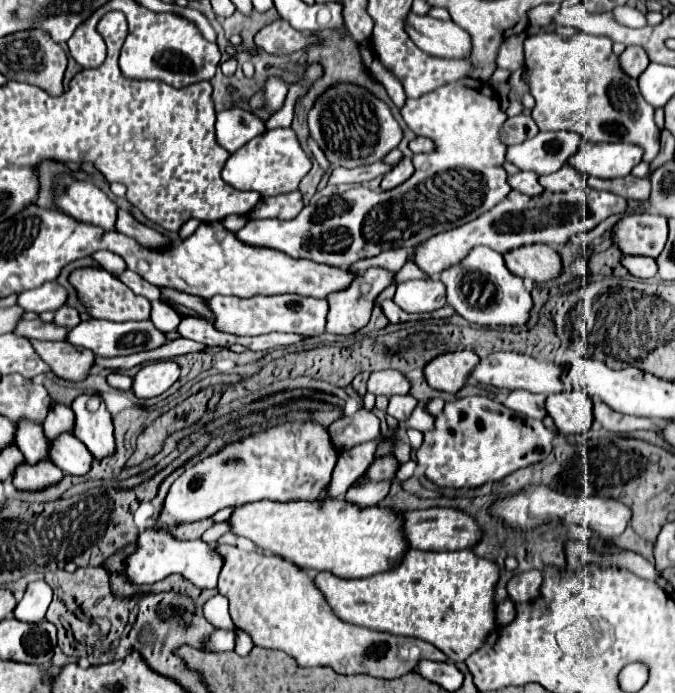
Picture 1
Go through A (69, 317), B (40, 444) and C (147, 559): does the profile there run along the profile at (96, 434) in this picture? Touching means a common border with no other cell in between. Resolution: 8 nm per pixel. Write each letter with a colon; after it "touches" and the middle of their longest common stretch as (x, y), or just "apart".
A: apart
B: apart
C: apart

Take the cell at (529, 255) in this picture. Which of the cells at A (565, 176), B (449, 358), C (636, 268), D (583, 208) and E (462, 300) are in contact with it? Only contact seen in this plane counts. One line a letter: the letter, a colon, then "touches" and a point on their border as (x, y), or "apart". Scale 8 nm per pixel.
A: apart
B: apart
C: apart
D: touches (531, 244)
E: touches (509, 270)

